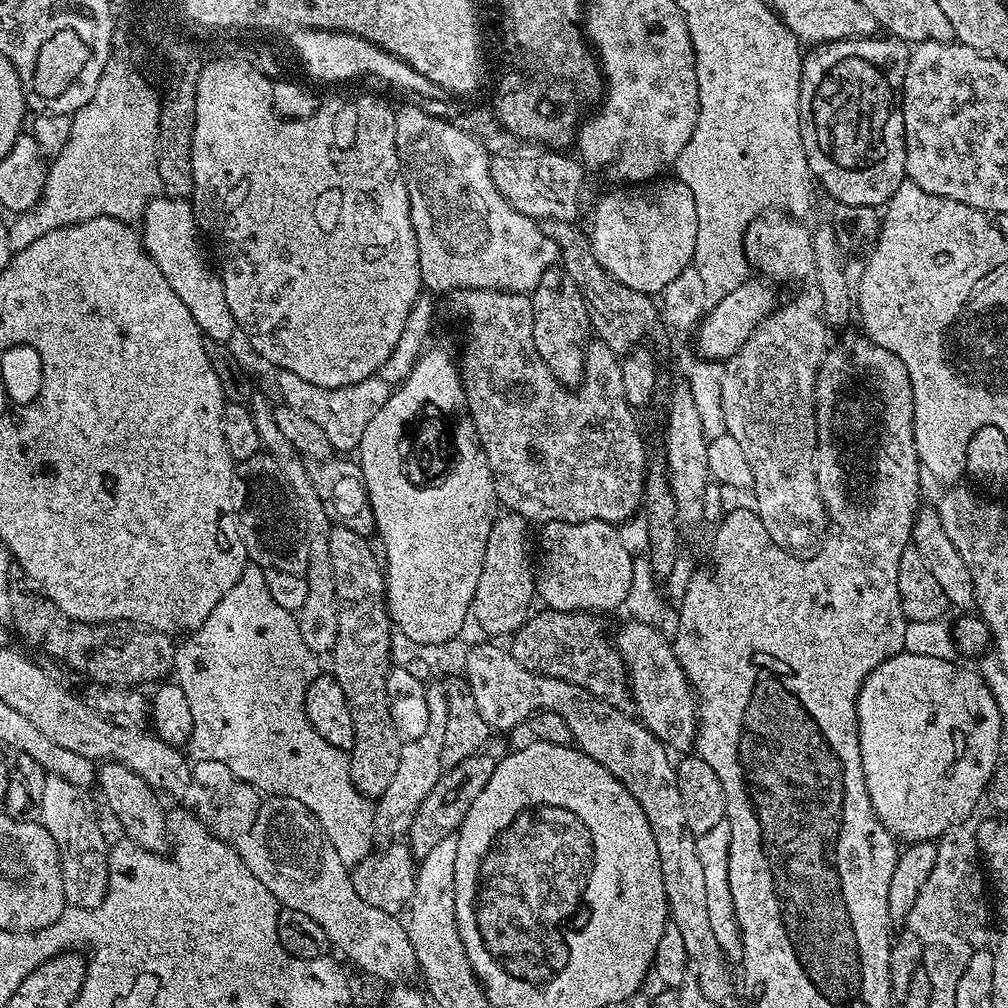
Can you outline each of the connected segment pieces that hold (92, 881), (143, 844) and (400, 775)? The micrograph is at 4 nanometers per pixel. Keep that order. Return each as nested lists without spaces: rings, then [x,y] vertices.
[[[46,775],[46,787],[42,790],[42,806],[39,823],[54,838],[60,851],[62,890],[64,899],[73,908],[96,908],[108,893],[108,850],[109,841],[104,841],[100,820],[96,817],[93,793],[79,788],[66,778]]]
[[[104,762],[98,768],[98,789],[108,799],[108,808],[116,815],[125,837],[147,852],[164,854],[170,848],[170,825],[168,812],[155,788],[124,765]]]
[[[440,714],[429,724],[426,734],[422,738],[405,740],[400,746],[398,770],[390,786],[386,786],[386,794],[382,794],[374,804],[374,824],[380,828],[388,838],[400,838],[407,833],[410,822],[414,822],[414,814],[418,814],[418,806],[426,799],[426,794],[434,790],[434,782],[438,782],[442,766],[442,738],[446,738],[446,715]]]

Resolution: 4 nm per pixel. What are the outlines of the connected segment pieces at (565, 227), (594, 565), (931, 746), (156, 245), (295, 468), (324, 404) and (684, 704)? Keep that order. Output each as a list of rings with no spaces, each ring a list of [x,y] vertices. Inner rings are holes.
[[[542,220],[539,221],[539,227],[543,235],[548,235],[550,239],[560,247],[558,257],[559,263],[570,274],[570,278],[574,278],[574,282],[582,290],[585,302],[588,303],[588,322],[591,331],[603,342],[606,346],[610,346],[610,350],[614,350],[618,354],[627,354],[633,348],[643,345],[644,340],[648,336],[648,331],[652,327],[657,327],[658,324],[658,304],[649,293],[639,292],[633,288],[627,288],[625,284],[619,282],[596,261],[596,255],[592,253],[592,241],[589,233],[584,232],[580,228],[575,228],[577,225],[570,220]]]
[[[601,520],[590,522],[550,522],[540,531],[540,549],[534,552],[535,595],[544,599],[553,612],[594,612],[605,614],[625,603],[632,578],[633,553],[624,545],[613,525]]]
[[[902,651],[897,656],[891,656],[886,662],[882,662],[866,678],[866,682],[860,691],[860,697],[856,699],[856,729],[860,735],[860,761],[862,762],[862,774],[866,782],[866,790],[870,796],[872,810],[882,826],[897,841],[905,845],[918,842],[933,842],[940,839],[946,830],[961,827],[964,820],[976,808],[976,803],[985,795],[988,779],[992,777],[998,761],[1001,759],[1001,734],[1002,718],[999,716],[998,703],[994,694],[988,689],[988,684],[979,671],[971,672],[968,668],[959,668],[952,660],[942,658],[922,658],[918,654],[910,654]]]
[[[157,194],[145,203],[143,220],[144,225],[139,225],[138,235],[144,249],[148,251],[148,256],[158,266],[158,270],[162,270],[166,282],[174,286],[174,294],[178,294],[178,298],[186,302],[186,310],[190,310],[201,333],[209,340],[231,341],[231,336],[238,332],[236,319],[234,314],[230,314],[230,306],[226,303],[226,290],[209,257],[206,252],[204,257],[203,250],[196,248],[200,240],[202,244],[202,233],[196,226],[196,213],[191,203],[184,198]]]
[[[260,394],[253,395],[250,401],[254,426],[258,426],[258,438],[261,449],[267,455],[273,456],[282,466],[290,486],[295,490],[299,503],[302,505],[303,519],[306,521],[308,533],[308,570],[304,573],[308,589],[306,590],[306,602],[298,614],[298,623],[302,642],[306,642],[308,649],[318,658],[327,657],[338,642],[338,598],[334,586],[334,566],[330,566],[330,542],[328,535],[334,526],[333,521],[326,514],[318,494],[310,486],[308,469],[305,461],[298,455],[295,446],[286,442],[282,430],[278,430],[278,422],[274,422],[273,405],[268,405],[268,400]]]
[[[279,370],[275,375],[282,403],[290,406],[290,410],[298,410],[298,414],[303,414],[305,418],[311,418],[326,433],[333,453],[336,454],[352,454],[359,449],[362,434],[366,434],[366,426],[370,426],[374,414],[382,410],[390,395],[389,384],[382,382],[379,374],[362,378],[362,382],[354,382],[350,386],[337,388],[314,386],[314,382],[306,382],[306,378],[290,374],[290,370]]]
[[[633,618],[628,622],[632,628],[624,632],[624,656],[628,656],[628,664],[632,664],[632,676],[640,680],[638,719],[645,728],[659,736],[673,753],[691,753],[698,735],[698,704],[678,662],[676,649],[669,641],[667,644],[656,637],[657,629],[653,625],[643,624]]]

